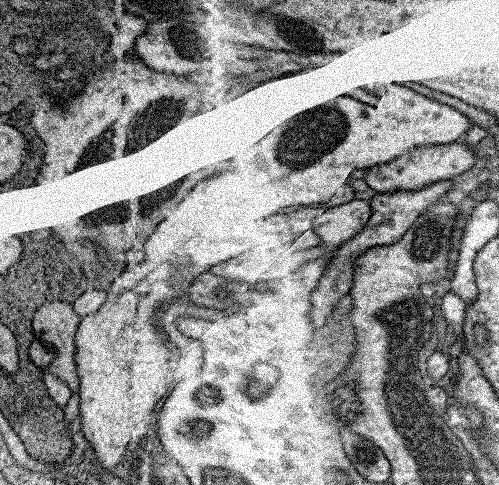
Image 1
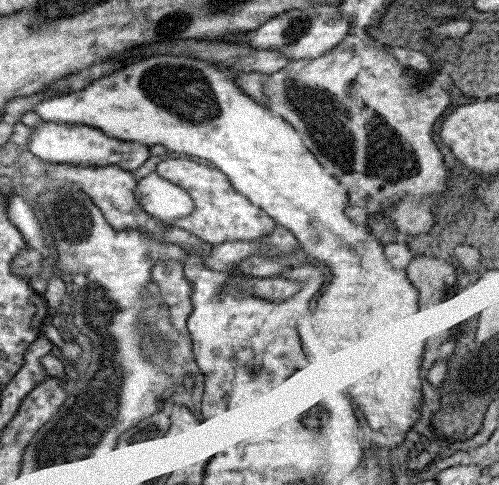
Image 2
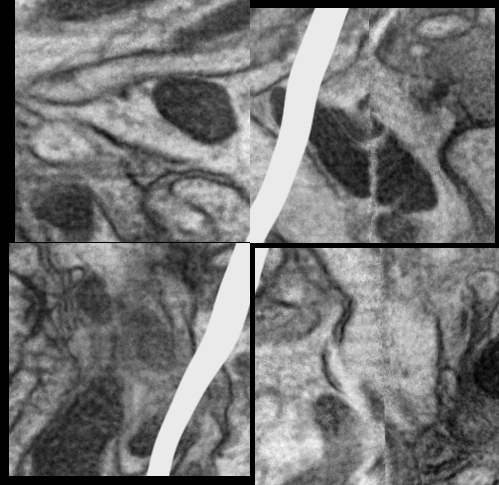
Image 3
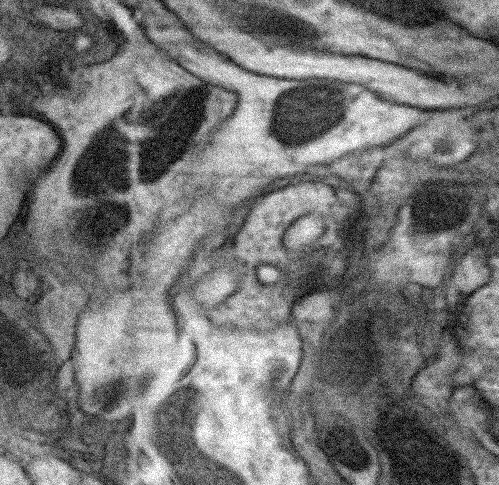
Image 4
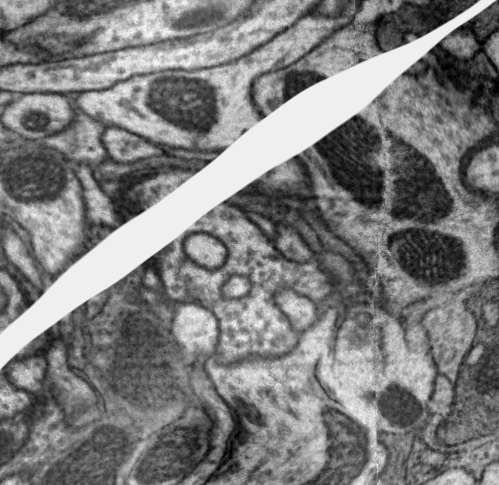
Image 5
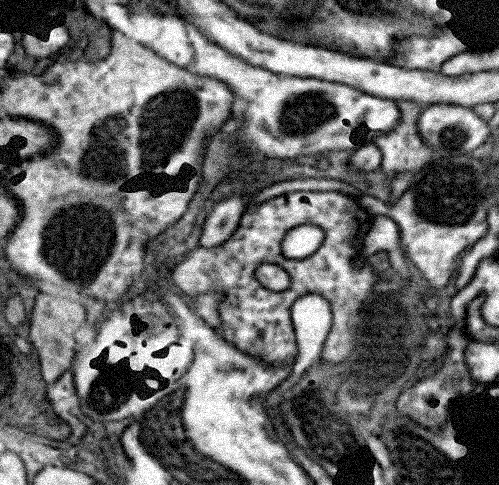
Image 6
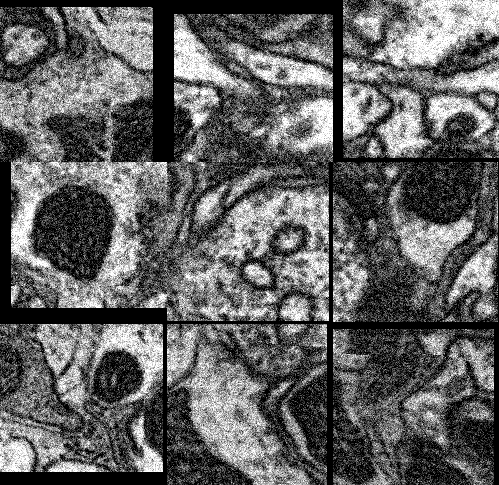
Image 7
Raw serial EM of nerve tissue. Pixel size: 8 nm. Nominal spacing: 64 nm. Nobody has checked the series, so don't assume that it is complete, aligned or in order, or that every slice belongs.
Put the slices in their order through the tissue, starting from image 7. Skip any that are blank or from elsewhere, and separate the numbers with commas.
7, 6, 5, 4, 3, 2, 1

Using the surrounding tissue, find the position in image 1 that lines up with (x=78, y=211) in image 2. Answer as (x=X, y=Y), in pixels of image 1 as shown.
(x=430, y=224)

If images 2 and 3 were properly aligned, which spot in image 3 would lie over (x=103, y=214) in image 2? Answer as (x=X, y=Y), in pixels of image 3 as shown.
(x=112, y=223)

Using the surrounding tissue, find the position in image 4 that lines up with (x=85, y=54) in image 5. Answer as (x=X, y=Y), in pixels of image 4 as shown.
(x=405, y=64)

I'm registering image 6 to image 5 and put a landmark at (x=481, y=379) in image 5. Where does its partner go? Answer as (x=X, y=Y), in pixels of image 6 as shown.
(x=24, y=369)

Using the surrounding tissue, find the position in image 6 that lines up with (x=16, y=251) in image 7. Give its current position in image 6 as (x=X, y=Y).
(x=16, y=268)

